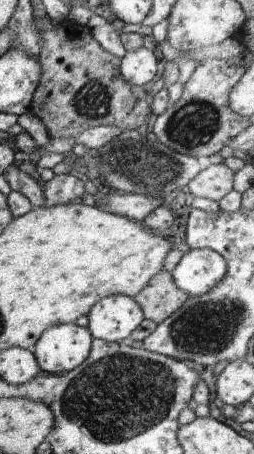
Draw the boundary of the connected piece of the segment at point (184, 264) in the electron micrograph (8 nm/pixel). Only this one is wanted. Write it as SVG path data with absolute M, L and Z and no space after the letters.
M191 247L171 272L176 285L188 295L204 295L222 279L227 265L222 255L208 247Z

